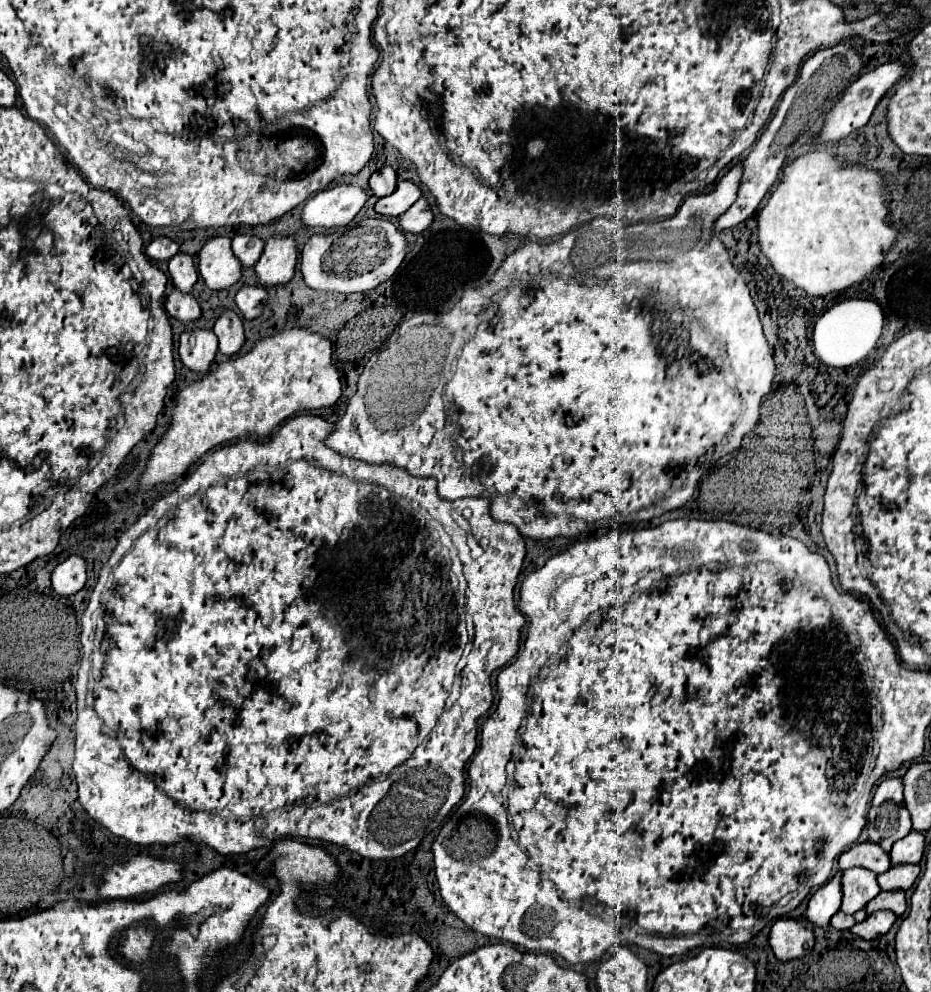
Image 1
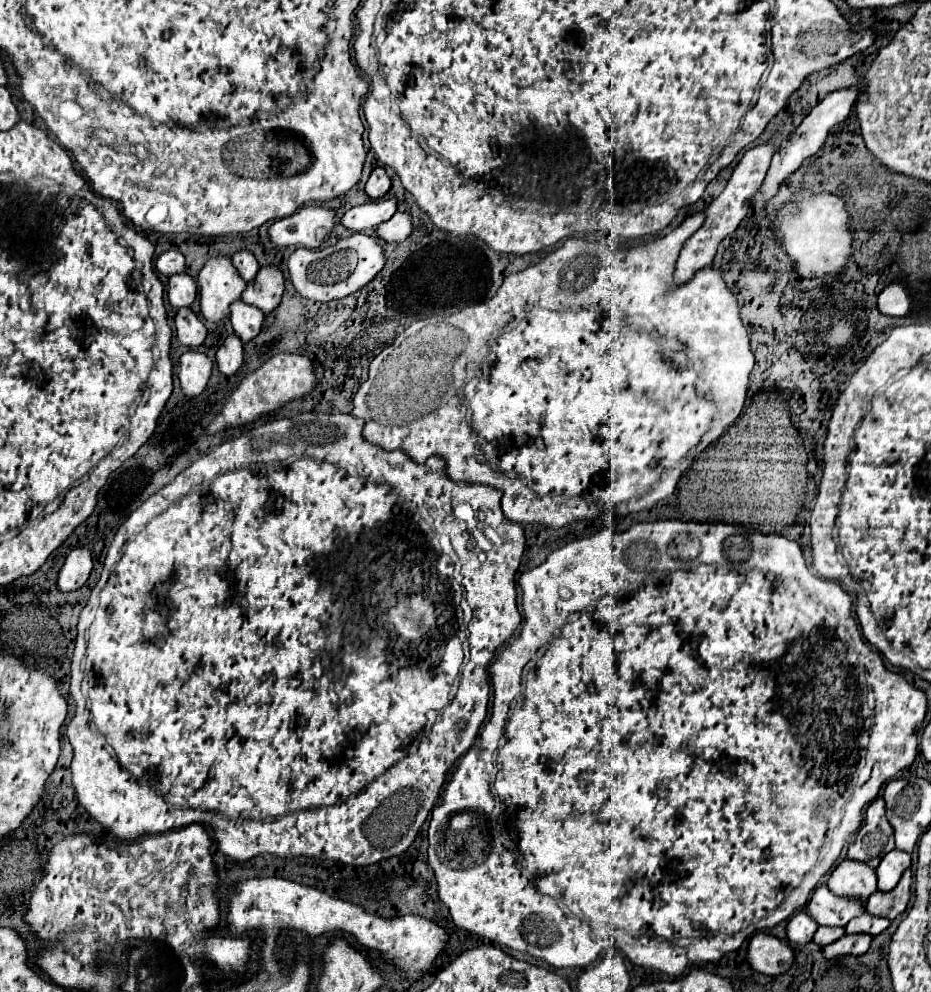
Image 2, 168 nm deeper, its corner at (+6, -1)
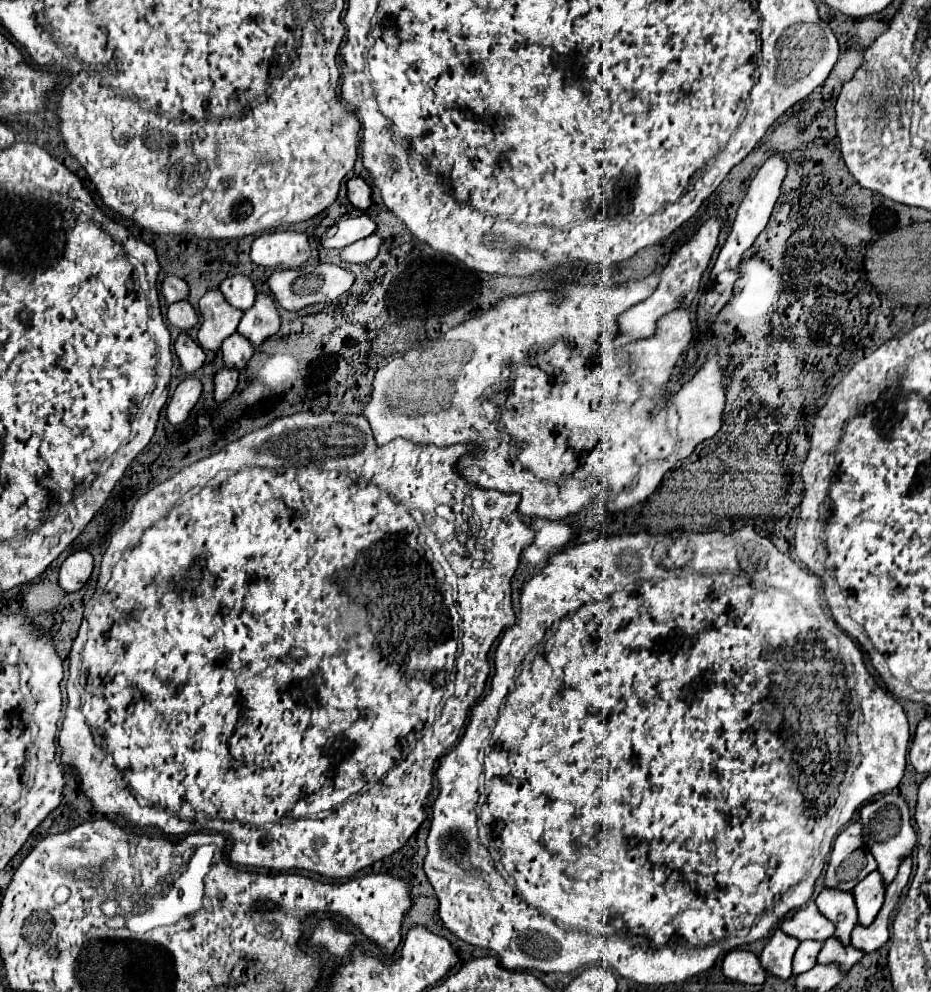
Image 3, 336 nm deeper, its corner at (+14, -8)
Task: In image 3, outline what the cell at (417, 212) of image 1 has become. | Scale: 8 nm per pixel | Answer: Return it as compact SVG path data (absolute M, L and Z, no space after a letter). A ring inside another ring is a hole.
M369 235L349 247L345 247L341 251L341 261L345 265L353 265L353 263L369 263L371 259L375 259L375 255L379 253L381 247L381 237L377 235Z

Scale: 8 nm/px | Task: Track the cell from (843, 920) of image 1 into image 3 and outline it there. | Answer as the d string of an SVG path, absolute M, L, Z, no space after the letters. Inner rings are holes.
M801 941L801 945L795 951L795 957L793 957L793 973L795 975L801 975L815 965L821 945L823 943L819 943L819 941Z

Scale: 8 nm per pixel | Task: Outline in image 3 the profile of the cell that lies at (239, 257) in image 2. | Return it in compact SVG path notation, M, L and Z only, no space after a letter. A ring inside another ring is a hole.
M233 275L233 277L227 277L223 283L221 283L221 293L225 295L225 301L241 311L247 311L253 307L255 303L255 287L251 283L249 277L245 275Z

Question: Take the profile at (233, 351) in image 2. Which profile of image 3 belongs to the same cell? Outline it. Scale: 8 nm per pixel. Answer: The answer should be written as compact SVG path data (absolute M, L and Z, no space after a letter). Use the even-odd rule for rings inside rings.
M221 369L215 375L215 401L223 403L231 397L231 393L237 389L239 373L235 369Z

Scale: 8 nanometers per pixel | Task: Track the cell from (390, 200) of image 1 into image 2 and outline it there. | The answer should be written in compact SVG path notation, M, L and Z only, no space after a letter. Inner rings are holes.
M381 198L375 202L367 202L361 206L351 208L343 216L343 226L353 232L365 232L387 222L397 212L397 198Z

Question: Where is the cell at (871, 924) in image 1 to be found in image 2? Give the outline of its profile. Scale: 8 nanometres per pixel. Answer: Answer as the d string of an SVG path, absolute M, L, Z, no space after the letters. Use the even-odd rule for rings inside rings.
M845 934L837 942L829 944L823 952L825 952L825 958L829 958L829 960L835 960L835 958L845 956L845 954L859 956L859 954L865 954L869 950L871 940L873 940L871 934Z

